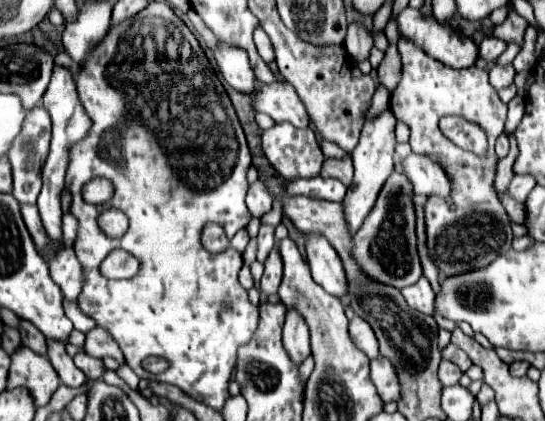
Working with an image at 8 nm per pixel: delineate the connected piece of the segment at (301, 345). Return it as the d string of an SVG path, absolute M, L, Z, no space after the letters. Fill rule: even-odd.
M287 309L283 327L283 345L295 363L301 363L311 353L309 327L305 327L305 319L301 319L301 315L295 309Z

